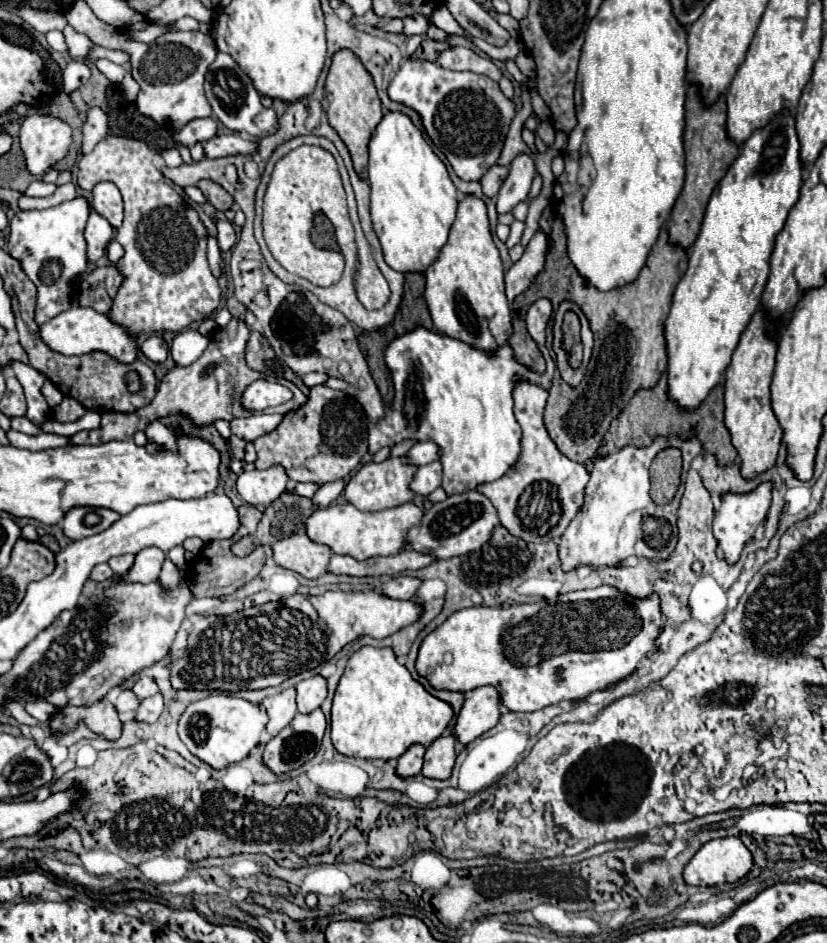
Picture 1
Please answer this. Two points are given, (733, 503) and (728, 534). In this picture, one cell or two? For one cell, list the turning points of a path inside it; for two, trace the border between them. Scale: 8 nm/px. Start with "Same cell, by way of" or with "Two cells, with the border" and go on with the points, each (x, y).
Same cell, by way of (729, 519)

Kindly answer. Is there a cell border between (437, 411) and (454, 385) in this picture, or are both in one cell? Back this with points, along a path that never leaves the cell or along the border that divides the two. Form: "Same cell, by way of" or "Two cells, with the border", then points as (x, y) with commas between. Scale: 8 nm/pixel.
Same cell, by way of (458, 406)

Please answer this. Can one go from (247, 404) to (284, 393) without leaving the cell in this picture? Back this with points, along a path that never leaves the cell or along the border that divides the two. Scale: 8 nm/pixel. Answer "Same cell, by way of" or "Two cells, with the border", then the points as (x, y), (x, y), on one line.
Same cell, by way of (252, 406), (260, 397)

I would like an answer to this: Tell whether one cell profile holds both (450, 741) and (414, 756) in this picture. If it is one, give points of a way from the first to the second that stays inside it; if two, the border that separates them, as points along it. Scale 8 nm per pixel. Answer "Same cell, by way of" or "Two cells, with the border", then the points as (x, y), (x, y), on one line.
Two cells, with the border (420, 773), (424, 763), (424, 754), (426, 753), (426, 747)

